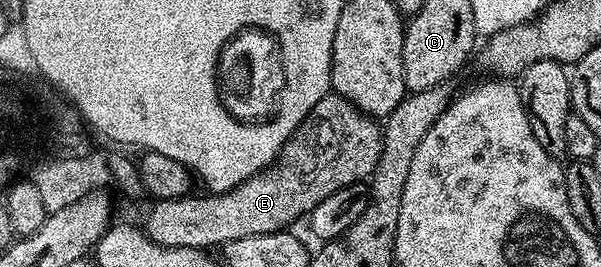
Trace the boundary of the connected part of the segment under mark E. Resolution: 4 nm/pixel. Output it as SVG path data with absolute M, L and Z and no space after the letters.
M327 94L297 126L270 167L252 175L233 191L201 193L198 199L182 197L150 202L143 230L159 245L210 249L243 237L292 228L296 219L304 220L331 193L339 193L339 189L352 183L365 183L375 165L379 165L382 149L382 124L342 95Z

